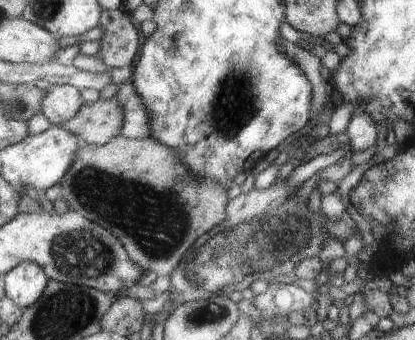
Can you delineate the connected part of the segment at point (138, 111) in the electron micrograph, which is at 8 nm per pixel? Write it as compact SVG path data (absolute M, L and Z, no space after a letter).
M132 80L120 85L114 98L118 98L126 111L125 123L121 134L126 138L145 139L153 133L153 118L148 112L143 98L136 92Z

